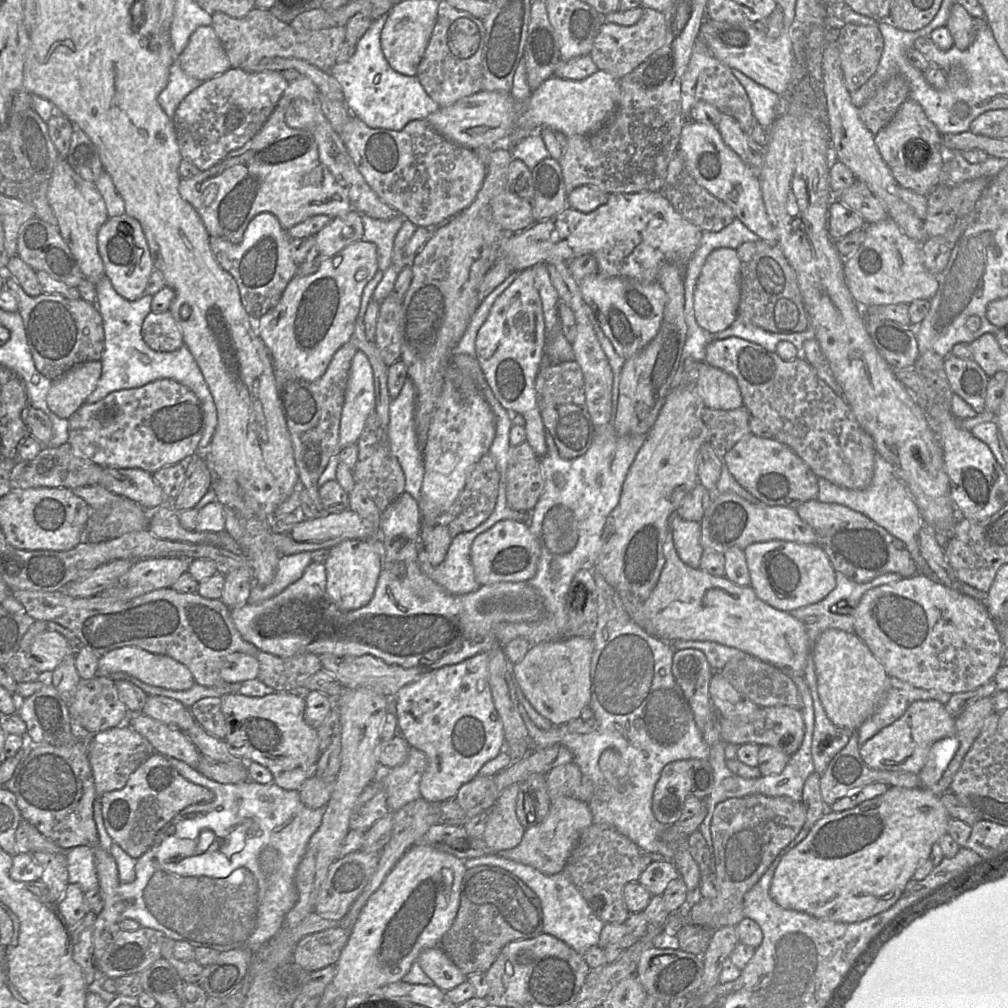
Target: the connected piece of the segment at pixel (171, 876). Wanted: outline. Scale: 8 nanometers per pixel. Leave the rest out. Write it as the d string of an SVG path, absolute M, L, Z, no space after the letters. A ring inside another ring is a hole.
M169 757L169 761L177 771L189 781L204 786L214 792L215 797L209 803L193 804L180 811L157 834L154 844L137 860L135 864L135 879L130 883L120 883L116 888L116 894L125 902L123 919L137 921L142 927L152 928L165 934L166 937L178 941L183 940L194 947L207 947L217 951L226 952L232 949L246 948L253 951L262 947L280 929L286 914L293 908L298 899L295 886L295 874L302 860L307 844L312 834L321 824L325 806L312 809L304 805L297 790L286 790L277 786L274 782L267 784L256 783L248 780L238 784L222 784L203 775L198 769L187 763ZM266 847L272 847L278 852L277 867L271 874L265 874L259 863L259 856Z

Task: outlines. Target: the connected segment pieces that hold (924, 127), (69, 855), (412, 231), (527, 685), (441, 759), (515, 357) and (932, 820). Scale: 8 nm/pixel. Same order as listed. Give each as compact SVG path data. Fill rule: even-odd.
M907 98L891 121L875 134L874 143L889 166L902 153L907 157L909 153L917 156L910 149L911 146L917 145L913 141L926 142L930 147L942 147L942 134L928 119L922 106L917 101Z
M77 846L64 851L69 884L77 884L84 893L99 887L92 848Z
M404 218L393 247L393 266L399 273L405 266L411 266L415 255L422 249L431 237L430 228L417 227Z
M568 637L531 645L525 656L513 664L512 675L515 684L520 688L532 707L553 725L564 725L572 719L580 717L583 707L590 703L590 664L593 654L591 637Z
M479 653L473 657L465 659L457 664L446 665L434 670L422 670L422 673L414 681L404 685L395 696L395 714L399 727L399 733L406 739L411 747L422 751L427 757L427 766L421 777L419 789L421 798L431 802L441 802L444 800L454 799L459 788L466 782L470 781L479 769L487 761L491 760L503 750L506 745L504 739L504 731L502 722L496 712L492 700L491 690L489 686L489 668L488 668L488 654Z
M533 268L520 272L518 277L495 300L489 315L478 331L475 350L476 358L480 364L485 380L500 404L510 413L519 413L525 419L526 441L539 458L547 452L545 440L546 428L543 423L535 390L536 377L541 367L541 362L546 347L545 321L542 301L534 282Z
M890 786L885 793L864 801L854 808L841 812L827 811L814 824L807 837L786 853L781 859L772 878L770 895L780 907L803 912L815 918L841 923L856 923L866 920L885 911L898 900L916 869L920 864L924 863L925 860L929 859L932 845L938 842L939 839L947 833L948 822L950 819L952 818L949 817L948 812L938 795L922 788L904 788L898 786Z

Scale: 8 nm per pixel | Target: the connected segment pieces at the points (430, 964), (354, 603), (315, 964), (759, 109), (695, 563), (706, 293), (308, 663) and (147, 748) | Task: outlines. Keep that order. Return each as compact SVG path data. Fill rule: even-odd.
M439 946L423 950L416 961L434 985L444 992L455 988L466 980L467 976L460 971Z
M348 539L338 543L330 548L324 564L327 594L339 609L356 610L370 601L381 571L381 558L367 539Z
M340 926L304 936L292 952L292 960L308 972L335 965L351 930Z
M735 68L732 69L732 73L750 99L755 122L766 129L769 128L779 115L781 97Z
M675 513L670 525L679 558L689 567L698 568L705 550L701 545L700 522L684 520Z
M718 248L707 257L694 293L694 310L697 323L713 333L726 330L737 318L741 297L741 262L737 250Z
M259 651L255 657L259 662L257 679L275 692L289 692L303 687L313 674L322 669L319 656L312 653L280 657Z
M118 726L94 734L87 747L98 798L106 792L122 789L132 773L152 754L152 744L130 726Z

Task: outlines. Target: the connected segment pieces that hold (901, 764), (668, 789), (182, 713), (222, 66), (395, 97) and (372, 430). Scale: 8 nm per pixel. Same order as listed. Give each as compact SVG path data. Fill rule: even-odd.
M936 700L915 701L901 717L863 743L859 754L865 764L873 769L919 774L932 745L954 732L955 719L946 711L945 705Z
M686 759L667 764L654 788L652 812L654 817L665 825L673 825L680 820L684 803L688 797L705 800L714 785L713 770L706 760Z
M148 695L141 713L162 723L187 731L198 724L189 708L181 702L164 696Z
M200 26L179 55L181 69L202 82L231 69L224 47L212 26Z
M383 14L374 20L356 44L355 52L344 63L336 63L329 73L340 84L344 102L351 112L370 128L402 130L409 122L425 120L440 107L424 90L416 76L396 72L386 60L381 48L381 32L387 20Z
M376 412L370 414L365 427L357 440L358 459L352 471L355 483L361 484L368 492L377 508L383 512L389 504L398 498L405 490L403 470L391 451L386 430Z

